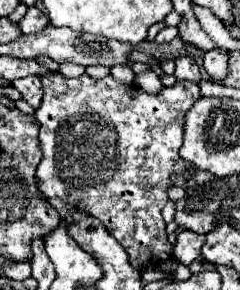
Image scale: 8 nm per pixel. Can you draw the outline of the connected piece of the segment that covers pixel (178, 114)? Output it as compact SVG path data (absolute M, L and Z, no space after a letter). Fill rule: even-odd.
M53 72L53 74L47 74L41 78L43 82L43 100L41 100L41 106L35 110L35 120L41 124L39 128L39 144L41 144L41 150L43 150L43 158L37 166L37 182L39 182L39 190L43 194L47 194L49 202L53 208L57 208L57 212L61 214L61 218L65 218L67 222L71 222L71 214L67 210L67 206L75 206L75 208L81 208L85 212L89 212L91 216L99 218L103 222L103 226L107 228L107 232L127 250L129 254L129 262L138 270L149 268L149 266L157 266L159 262L165 262L171 258L171 252L173 252L173 246L169 244L167 240L167 234L165 234L165 220L161 218L161 208L167 204L167 186L171 186L171 180L169 176L173 172L177 174L183 174L187 180L189 176L185 174L189 166L189 162L185 162L181 156L179 156L179 148L181 148L181 142L183 142L183 122L185 122L185 114L191 110L191 106L201 98L199 94L199 86L195 82L177 82L175 86L171 88L163 88L161 94L145 94L143 90L139 90L137 86L123 86L119 82L115 82L111 76L103 78L103 80L91 80L89 76L79 76L79 78L63 78L59 72Z

